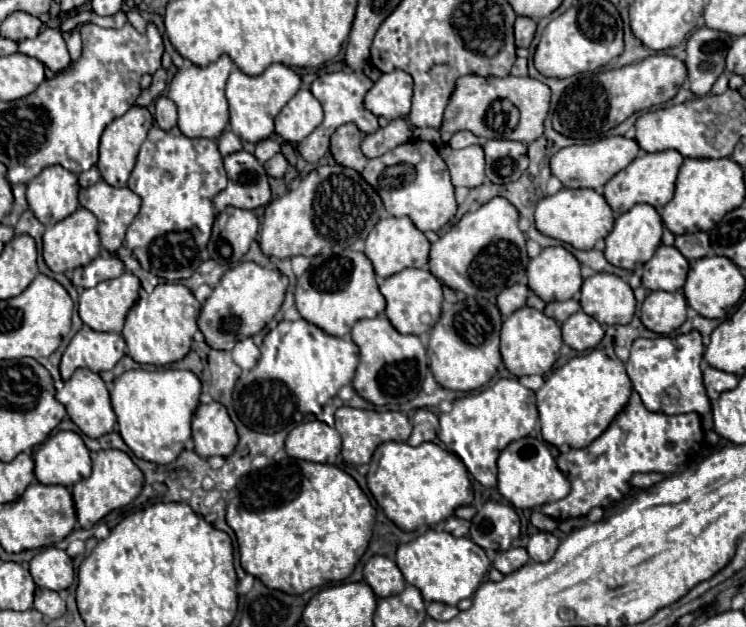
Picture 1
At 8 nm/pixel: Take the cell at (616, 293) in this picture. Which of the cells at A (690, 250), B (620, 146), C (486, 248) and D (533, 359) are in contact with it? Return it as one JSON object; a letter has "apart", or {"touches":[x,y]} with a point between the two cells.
{"A":"apart","B":"apart","C":"apart","D":"apart"}

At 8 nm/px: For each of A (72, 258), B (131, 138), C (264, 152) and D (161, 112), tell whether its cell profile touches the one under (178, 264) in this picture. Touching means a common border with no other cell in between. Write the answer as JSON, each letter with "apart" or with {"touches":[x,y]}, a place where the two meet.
{"A":"apart","B":{"touches":[137,154]},"C":"apart","D":{"touches":[163,128]}}

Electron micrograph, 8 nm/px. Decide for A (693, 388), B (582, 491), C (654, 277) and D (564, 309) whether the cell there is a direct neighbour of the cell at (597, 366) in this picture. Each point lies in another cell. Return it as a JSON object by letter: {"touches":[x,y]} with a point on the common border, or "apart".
{"A":{"touches":[628,376]},"B":{"touches":[603,431]},"C":"apart","D":"apart"}

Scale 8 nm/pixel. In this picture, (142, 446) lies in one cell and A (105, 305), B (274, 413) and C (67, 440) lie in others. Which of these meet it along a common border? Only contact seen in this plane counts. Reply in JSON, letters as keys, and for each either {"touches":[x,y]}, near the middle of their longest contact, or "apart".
{"A":"apart","B":"apart","C":"apart"}

